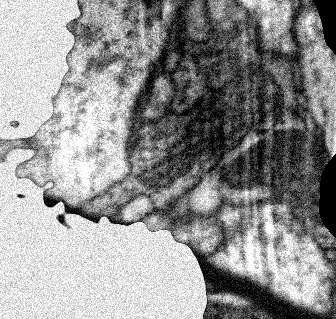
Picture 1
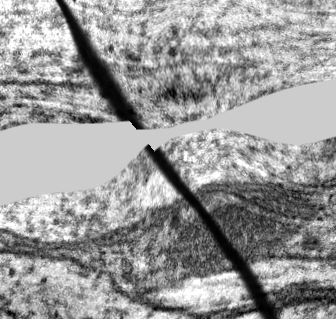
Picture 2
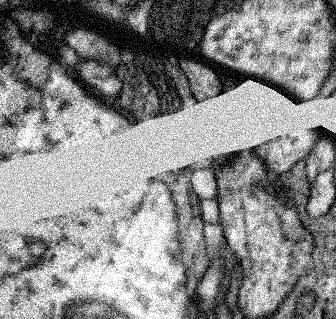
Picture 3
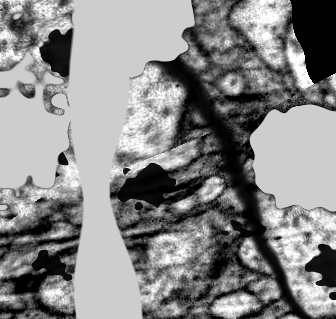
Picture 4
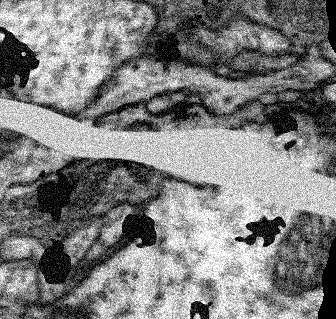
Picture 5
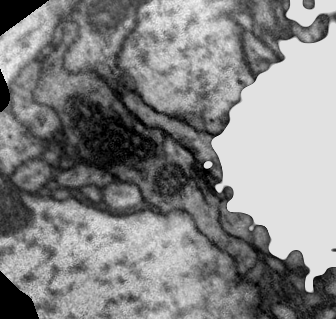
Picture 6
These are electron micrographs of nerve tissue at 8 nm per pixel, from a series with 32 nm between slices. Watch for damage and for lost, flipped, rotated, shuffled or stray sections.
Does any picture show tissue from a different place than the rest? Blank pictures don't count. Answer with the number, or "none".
2

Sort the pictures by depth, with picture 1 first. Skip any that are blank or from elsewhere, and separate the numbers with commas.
1, 3, 4, 5, 6

